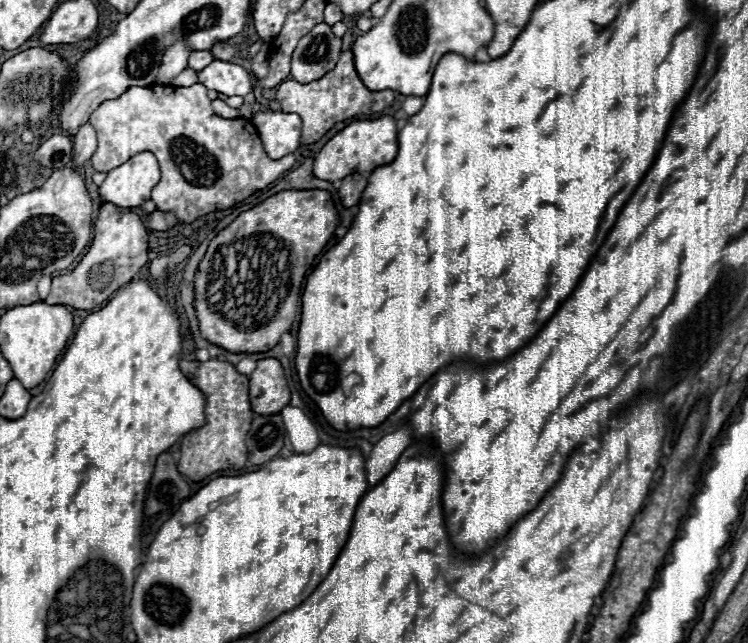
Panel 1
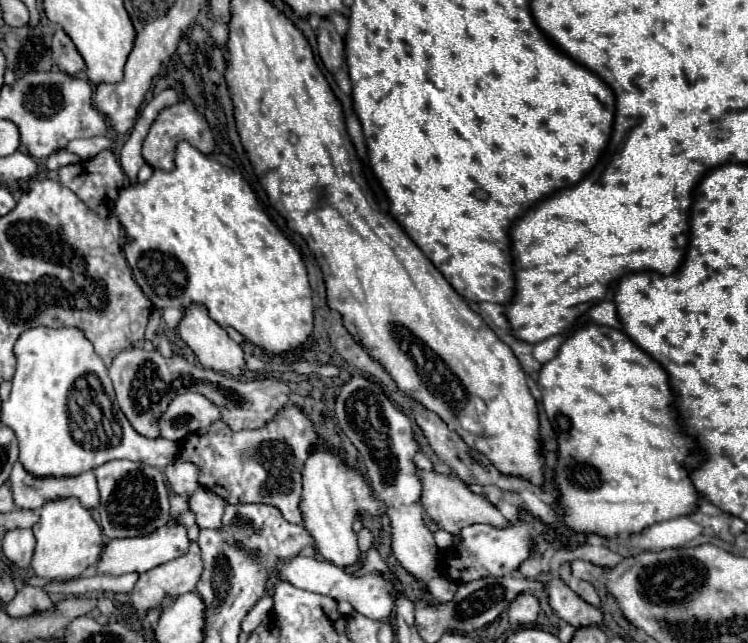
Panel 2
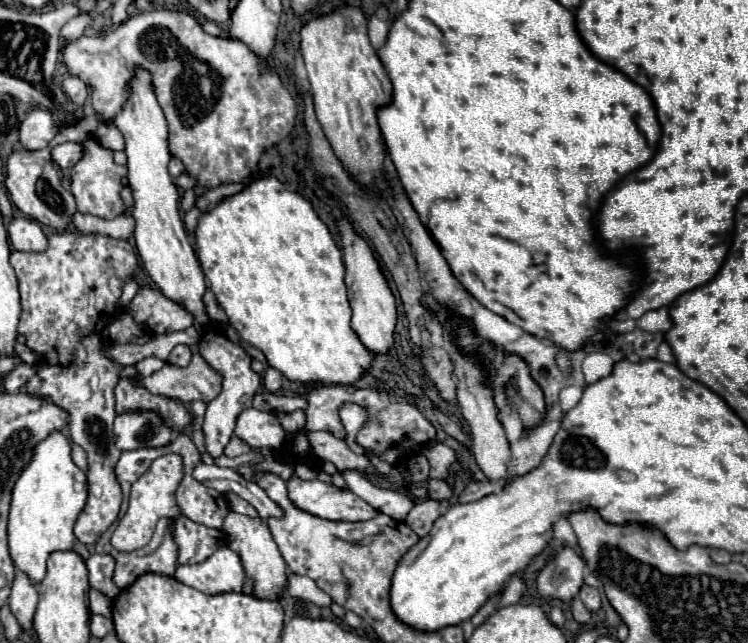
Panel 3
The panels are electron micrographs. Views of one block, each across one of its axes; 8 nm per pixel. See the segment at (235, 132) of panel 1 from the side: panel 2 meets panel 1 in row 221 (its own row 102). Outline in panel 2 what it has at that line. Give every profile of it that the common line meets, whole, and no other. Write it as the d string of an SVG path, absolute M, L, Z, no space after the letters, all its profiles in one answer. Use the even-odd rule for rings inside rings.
M184 98L180 100L178 104L174 106L168 106L164 108L154 124L150 126L150 132L144 140L144 148L142 148L142 156L144 160L152 166L152 168L158 168L158 170L164 170L164 172L170 172L174 170L174 158L176 158L176 146L178 142L182 140L188 140L194 148L198 148L200 152L204 154L210 154L214 152L214 136L212 136L212 130L210 130L210 124L206 120L204 114L198 114L194 102L190 98Z

